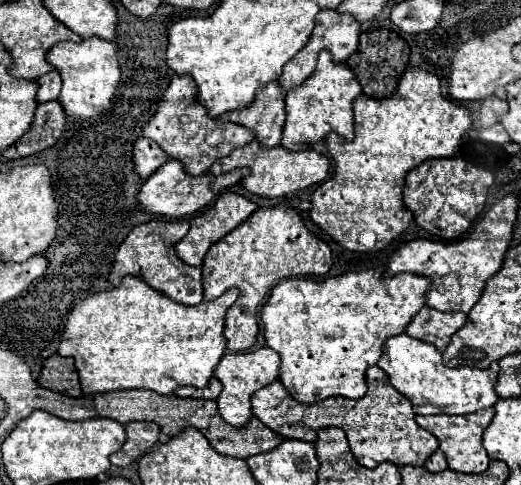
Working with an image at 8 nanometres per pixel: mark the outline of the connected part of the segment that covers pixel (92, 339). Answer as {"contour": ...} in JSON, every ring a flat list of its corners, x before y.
{"contour":[[126,276,122,284,108,292,98,292,74,306,74,310,68,316,66,330,62,334,62,342,58,348,58,354,50,356,44,362,42,374,38,384,66,394,66,396,82,396,84,394,98,394,98,392,112,392,112,390,128,390,128,388,148,388,156,394,172,394,178,386,196,386,204,388,208,380,212,378,220,358,226,352,226,338,224,338,224,316,226,310,236,302,238,290,230,288,220,298,212,302,200,302,196,306,182,306,180,302,174,302,162,292,150,288,144,278]]}

